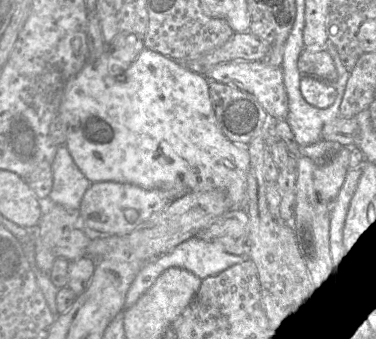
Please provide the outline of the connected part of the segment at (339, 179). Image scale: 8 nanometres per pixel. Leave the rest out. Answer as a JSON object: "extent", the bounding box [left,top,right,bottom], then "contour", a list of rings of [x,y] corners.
{"extent":[314,148,353,203],"contour":[[[340,148],[324,164],[317,164],[314,170],[314,189],[325,202],[332,203],[342,188],[349,170],[353,148]]]}

